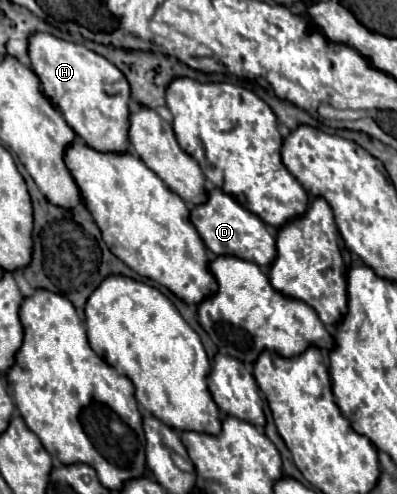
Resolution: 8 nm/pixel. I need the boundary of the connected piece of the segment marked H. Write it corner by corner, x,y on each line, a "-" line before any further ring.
34,32
28,38
32,70
40,78
42,94
64,116
70,128
98,152
128,150
128,100
130,86
124,74
100,54
82,44
66,42
48,32

